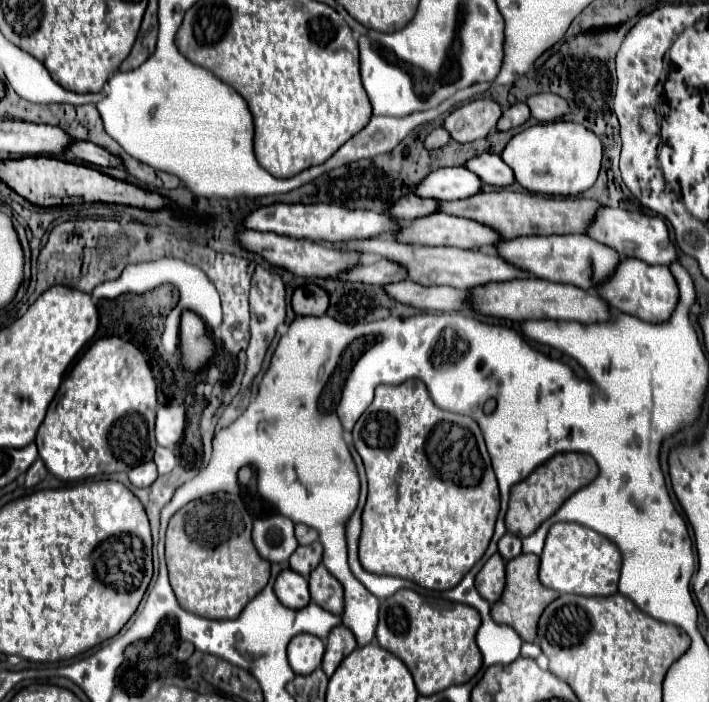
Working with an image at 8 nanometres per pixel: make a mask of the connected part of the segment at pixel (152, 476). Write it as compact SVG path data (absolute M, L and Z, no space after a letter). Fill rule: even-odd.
M150 461L150 463L142 463L142 465L134 467L128 475L130 475L130 483L134 487L148 487L156 481L158 471L156 471L156 465Z

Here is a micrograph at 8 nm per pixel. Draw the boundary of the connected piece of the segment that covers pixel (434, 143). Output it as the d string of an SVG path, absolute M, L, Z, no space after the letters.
M438 127L438 129L434 129L434 131L430 131L430 133L426 135L426 139L424 139L424 147L426 147L426 149L438 149L438 147L448 145L450 141L452 141L450 135L448 135L442 127Z

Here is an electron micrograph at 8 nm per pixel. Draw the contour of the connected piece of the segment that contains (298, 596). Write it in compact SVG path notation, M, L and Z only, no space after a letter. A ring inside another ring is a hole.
M292 569L280 571L280 575L276 577L276 583L274 583L274 593L280 599L280 603L284 603L290 609L300 609L310 603L308 581Z

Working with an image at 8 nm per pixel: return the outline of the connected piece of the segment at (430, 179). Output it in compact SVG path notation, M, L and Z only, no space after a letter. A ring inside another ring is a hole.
M442 167L426 175L416 187L418 197L430 197L440 201L466 199L480 191L482 181L466 167Z

